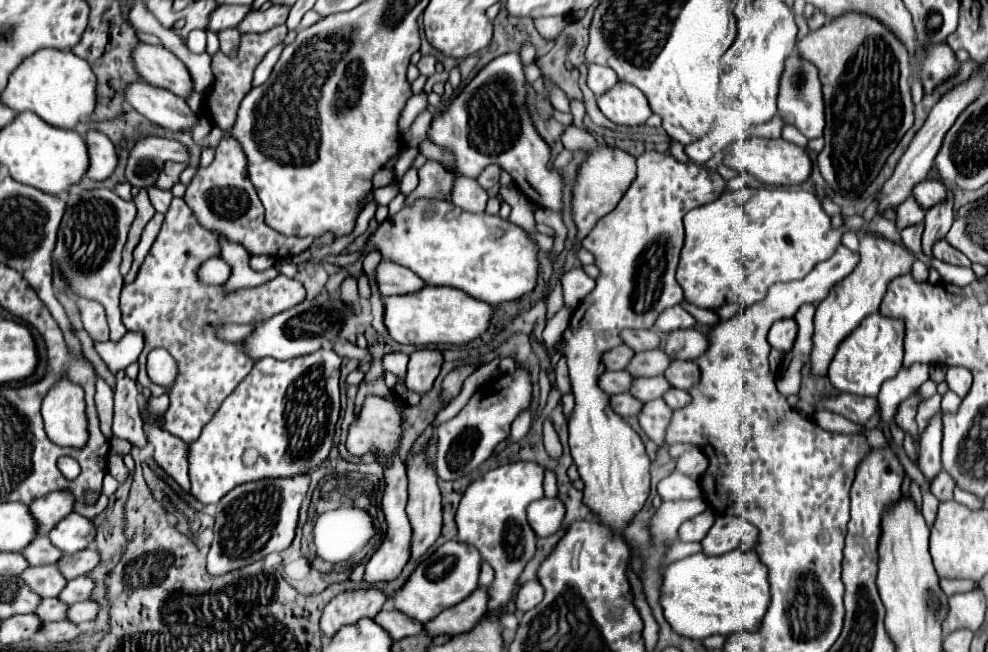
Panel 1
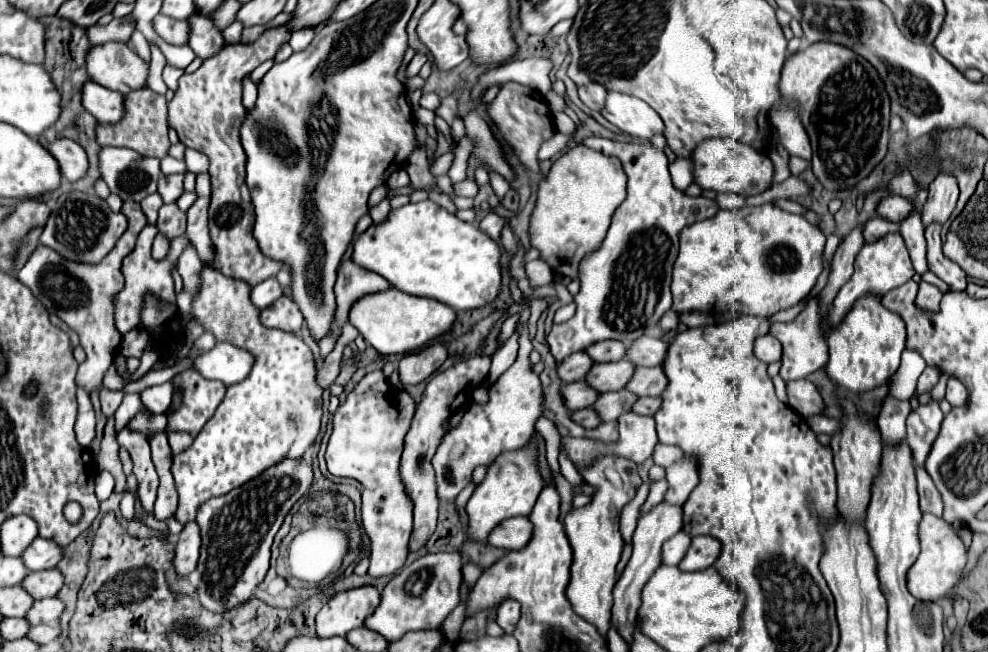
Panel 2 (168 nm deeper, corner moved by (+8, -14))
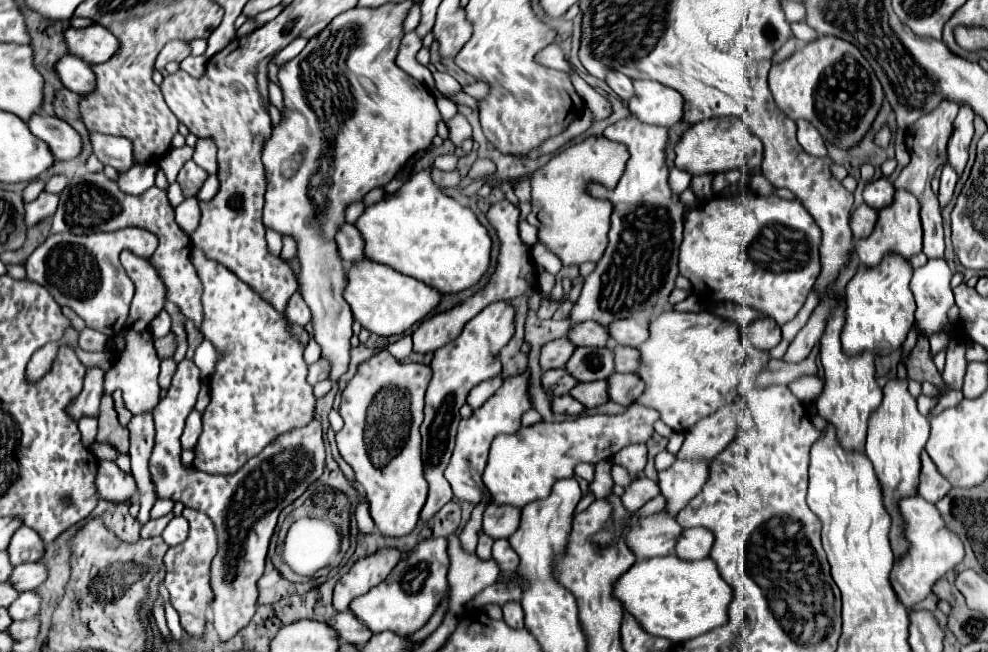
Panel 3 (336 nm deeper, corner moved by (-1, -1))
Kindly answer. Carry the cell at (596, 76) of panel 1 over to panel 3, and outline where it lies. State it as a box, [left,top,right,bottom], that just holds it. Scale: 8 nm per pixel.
[607,70,633,100]

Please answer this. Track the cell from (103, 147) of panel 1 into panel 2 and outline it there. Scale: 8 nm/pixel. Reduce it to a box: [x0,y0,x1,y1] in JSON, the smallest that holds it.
[40,137,88,181]

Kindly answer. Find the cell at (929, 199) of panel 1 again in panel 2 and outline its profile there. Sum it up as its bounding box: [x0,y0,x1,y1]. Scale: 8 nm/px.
[878,195,914,223]

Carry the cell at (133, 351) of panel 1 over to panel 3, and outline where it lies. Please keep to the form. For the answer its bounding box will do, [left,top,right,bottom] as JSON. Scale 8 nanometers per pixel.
[79,328,109,352]

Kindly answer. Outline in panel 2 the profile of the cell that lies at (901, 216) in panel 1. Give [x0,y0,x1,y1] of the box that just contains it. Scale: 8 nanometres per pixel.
[864,217,898,241]

